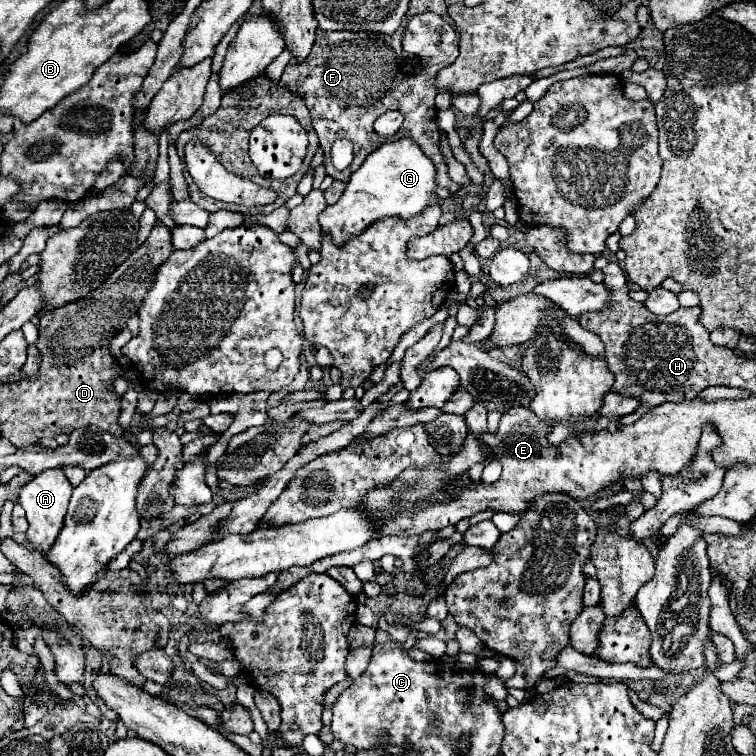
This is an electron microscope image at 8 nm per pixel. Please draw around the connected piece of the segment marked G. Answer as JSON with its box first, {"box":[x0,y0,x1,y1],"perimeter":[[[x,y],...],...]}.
{"box":[319,138,441,244],"perimeter":[[[401,138],[395,142],[387,142],[371,152],[359,170],[351,174],[351,180],[333,206],[327,206],[319,216],[319,224],[323,232],[333,236],[335,244],[343,244],[347,238],[359,234],[369,224],[387,218],[401,216],[411,218],[419,214],[429,204],[441,204],[437,196],[437,168],[429,156],[423,154],[417,142],[411,138]]]}

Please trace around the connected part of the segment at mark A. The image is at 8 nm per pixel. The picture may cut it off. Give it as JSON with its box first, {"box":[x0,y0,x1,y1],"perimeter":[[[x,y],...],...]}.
{"box":[19,468,71,552],"perimeter":[[[49,468],[43,470],[41,474],[33,476],[31,482],[27,482],[21,488],[19,494],[19,504],[25,508],[27,512],[27,522],[29,522],[29,530],[27,530],[27,538],[29,542],[39,550],[39,552],[47,552],[51,548],[51,542],[55,542],[55,538],[59,536],[59,530],[63,528],[63,518],[67,514],[67,506],[69,506],[69,498],[71,498],[71,482],[67,480],[63,468]]]}

